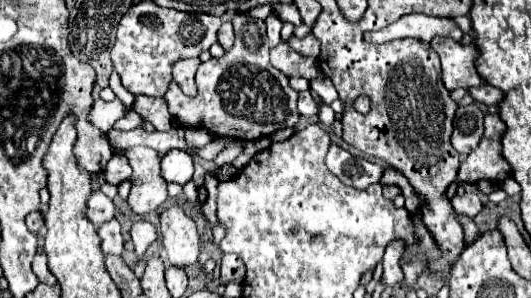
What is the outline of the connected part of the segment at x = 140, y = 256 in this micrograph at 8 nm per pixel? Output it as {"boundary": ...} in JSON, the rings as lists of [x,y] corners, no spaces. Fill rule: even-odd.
{"boundary":[[[136,222],[132,226],[132,242],[134,242],[134,254],[136,254],[136,266],[134,266],[134,274],[140,278],[142,274],[142,260],[144,260],[144,254],[146,254],[146,248],[158,238],[156,234],[156,228],[150,224],[150,222]]]}

